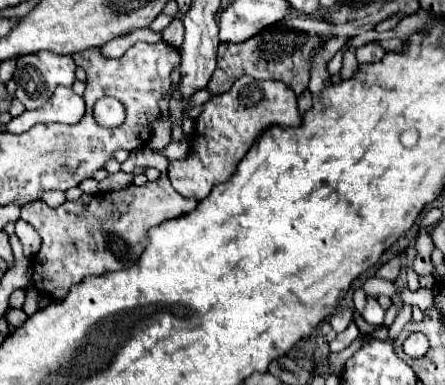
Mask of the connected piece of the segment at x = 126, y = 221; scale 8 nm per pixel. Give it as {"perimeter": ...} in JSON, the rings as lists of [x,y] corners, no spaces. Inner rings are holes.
{"perimeter":[[[161,173],[157,181],[139,187],[129,185],[121,191],[81,195],[77,201],[65,201],[55,209],[43,201],[27,203],[21,209],[21,219],[31,223],[43,239],[39,253],[31,259],[33,285],[41,295],[63,299],[73,285],[89,275],[103,275],[131,267],[145,251],[151,227],[181,217],[195,207],[197,199],[179,195],[171,187],[167,173]]]}

